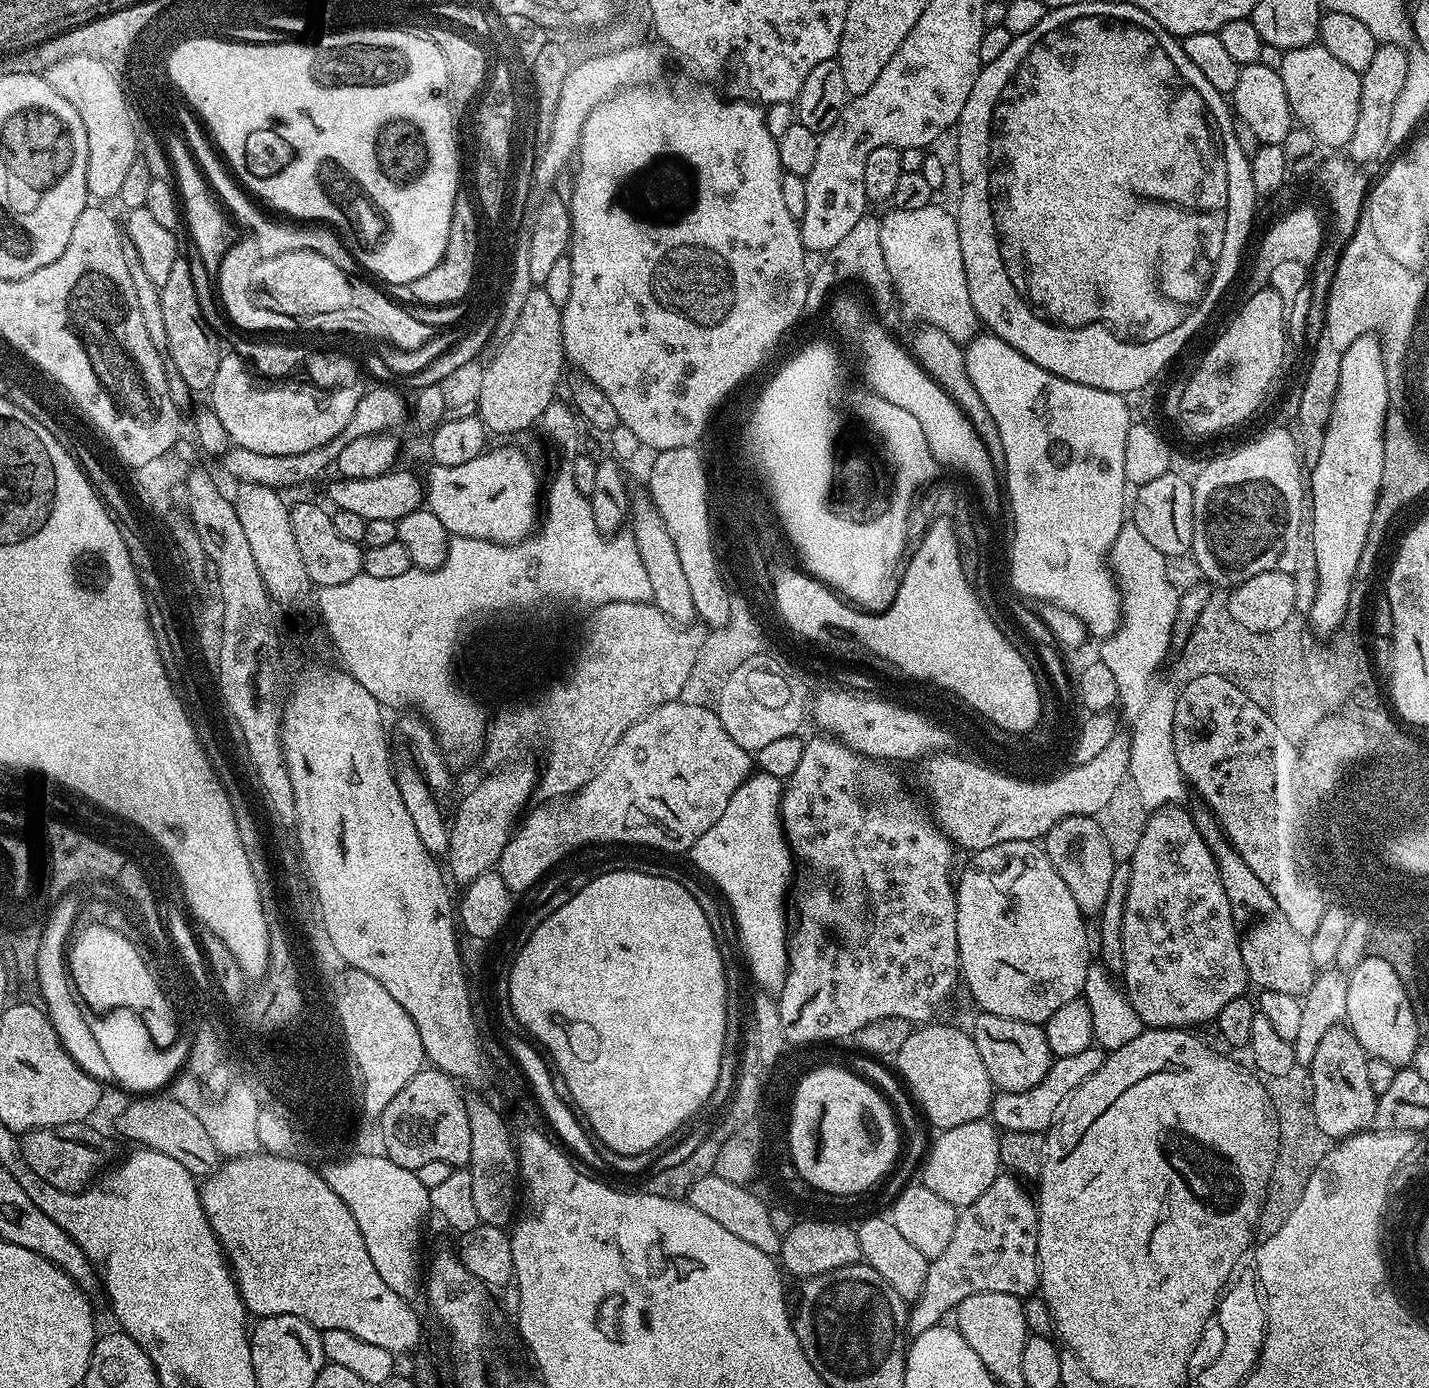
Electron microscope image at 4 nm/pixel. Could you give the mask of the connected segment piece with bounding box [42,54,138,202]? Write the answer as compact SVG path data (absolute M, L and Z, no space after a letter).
M86 54L62 58L62 62L54 62L54 66L47 68L42 75L50 86L54 86L54 90L58 90L58 94L62 94L62 98L66 98L66 102L75 106L86 128L86 186L89 197L96 202L115 201L122 190L126 173L138 158L138 135L132 112L128 109L130 100L125 85L110 72L106 64Z

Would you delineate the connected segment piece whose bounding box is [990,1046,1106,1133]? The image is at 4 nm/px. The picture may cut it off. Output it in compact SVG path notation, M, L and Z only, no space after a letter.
M1093 1046L1079 1054L1055 1057L1050 1070L1046 1070L1046 1078L1042 1078L1038 1086L1021 1092L1000 1092L993 1095L990 1113L992 1124L1004 1132L1022 1130L1047 1133L1059 1117L1068 1097L1078 1090L1078 1086L1082 1086L1082 1082L1086 1082L1086 1078L1090 1078L1100 1069L1105 1055L1105 1049Z

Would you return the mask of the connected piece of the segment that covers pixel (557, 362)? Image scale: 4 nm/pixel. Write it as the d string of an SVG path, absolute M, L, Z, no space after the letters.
M536 286L527 295L523 304L522 314L508 336L499 341L500 349L492 356L492 361L484 368L480 376L480 393L474 396L476 411L489 433L500 436L510 436L514 432L522 432L532 423L543 417L545 410L557 399L556 387L561 386L560 371L566 368L564 343L562 342L562 322L560 313L562 309L554 306L554 302L542 286Z

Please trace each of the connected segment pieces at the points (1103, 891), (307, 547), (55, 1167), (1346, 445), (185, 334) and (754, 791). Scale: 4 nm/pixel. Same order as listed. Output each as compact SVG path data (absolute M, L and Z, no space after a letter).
M1068 816L1061 819L1044 837L1042 847L1050 858L1051 865L1068 885L1080 912L1086 916L1097 915L1106 902L1116 862L1095 817Z
M320 504L291 505L295 541L298 542L306 573L317 589L342 586L342 582L350 582L350 578L361 575L364 567L361 545L350 542L350 538L342 538L342 534L338 534L332 521L332 512L325 508Z
M81 1122L29 1132L22 1140L22 1158L30 1170L34 1170L38 1178L46 1178L56 1192L81 1191L93 1183L94 1177L105 1167L104 1156L96 1149L96 1144L102 1143L104 1136L88 1126Z
M1372 338L1356 343L1356 348L1350 348L1346 352L1348 360L1344 360L1340 400L1336 400L1336 413L1332 415L1332 432L1328 432L1326 442L1322 444L1322 454L1318 456L1318 462L1314 466L1316 493L1310 497L1312 556L1316 559L1316 597L1306 620L1311 631L1320 638L1328 638L1338 632L1347 614L1351 588L1357 579L1358 558L1362 558L1362 550L1366 546L1366 534L1370 530L1376 499L1379 496L1384 465L1384 419L1388 417L1385 383L1388 379L1383 368L1383 358L1376 356L1376 343Z
M178 258L174 262L167 282L159 290L162 302L162 319L166 322L166 354L175 375L180 376L182 382L186 382L189 393L211 393L214 377L218 375L222 340L216 335L215 330L207 324L207 320L202 314L187 259Z
M757 771L734 790L734 798L730 798L722 818L690 849L697 870L709 876L716 883L715 891L728 899L747 971L769 994L779 993L788 973L790 920L784 917L784 895L788 892L794 857L780 821L781 795L782 782Z

